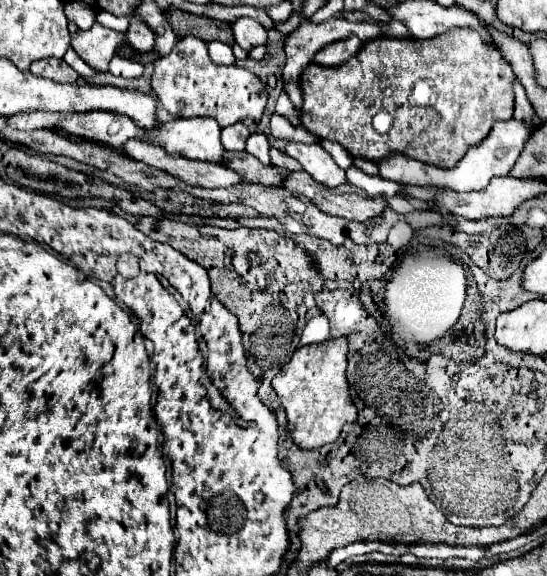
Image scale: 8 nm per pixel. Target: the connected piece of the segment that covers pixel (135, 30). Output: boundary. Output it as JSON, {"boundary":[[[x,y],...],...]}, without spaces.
{"boundary":[[[134,20],[126,32],[128,36],[128,44],[138,50],[138,52],[152,52],[154,50],[154,34],[152,30],[140,22],[140,20]]]}

